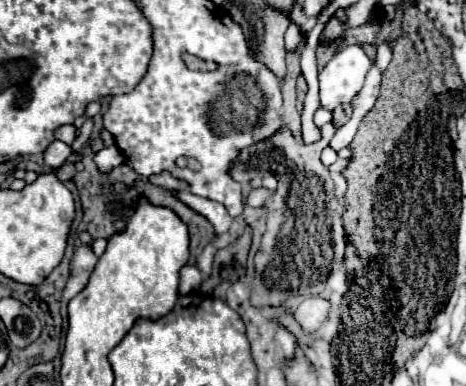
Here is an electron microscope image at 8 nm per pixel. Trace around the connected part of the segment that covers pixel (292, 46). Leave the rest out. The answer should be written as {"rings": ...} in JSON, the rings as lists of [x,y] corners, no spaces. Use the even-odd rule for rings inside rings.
{"rings":[[[291,21],[289,29],[287,29],[287,33],[285,33],[285,49],[287,49],[289,53],[295,53],[297,47],[301,47],[301,43],[303,43],[303,35],[301,35],[299,27]]]}

